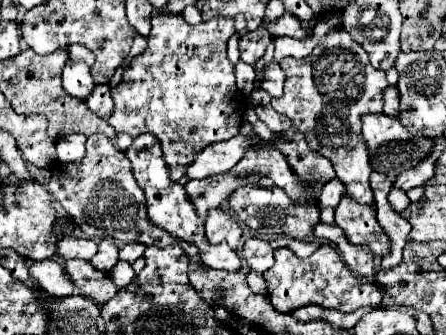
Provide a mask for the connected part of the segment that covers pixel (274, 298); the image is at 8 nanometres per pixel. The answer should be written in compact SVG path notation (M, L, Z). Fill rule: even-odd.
M322 244L308 258L298 258L288 248L274 250L274 266L264 272L264 280L268 282L270 302L278 312L292 312L308 304L334 308L340 312L354 312L364 306L378 308L382 302L382 292L378 290L378 286L374 286L370 280L354 276L340 258L340 254L328 244Z

